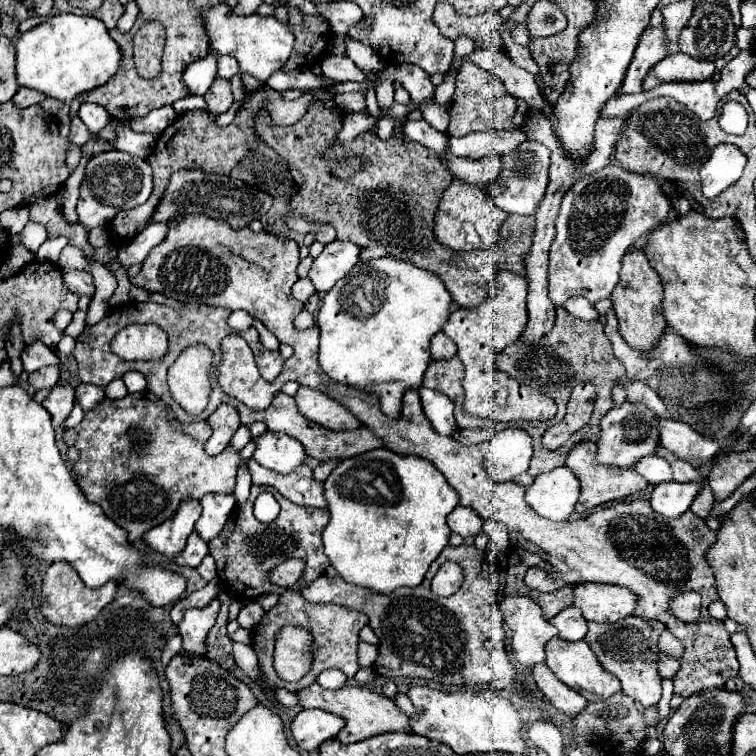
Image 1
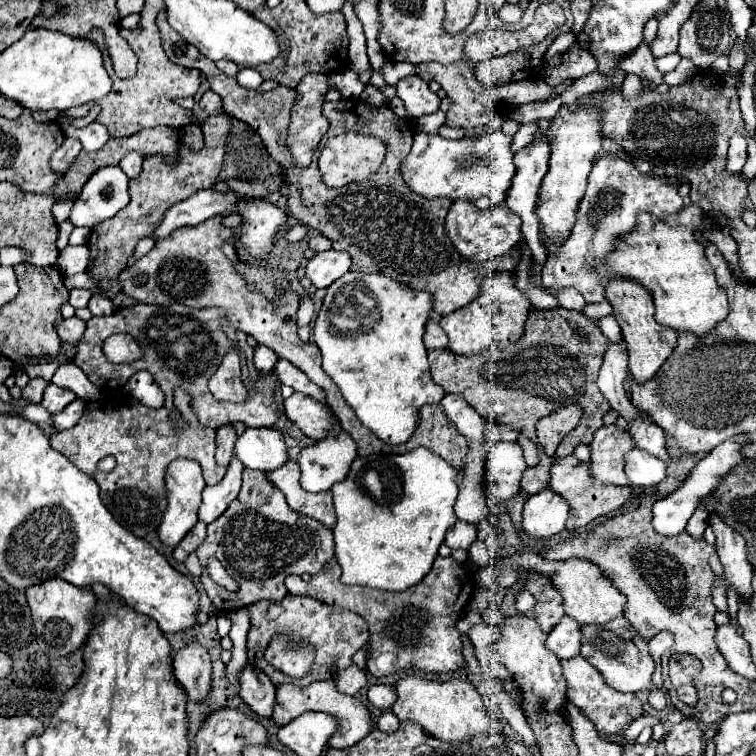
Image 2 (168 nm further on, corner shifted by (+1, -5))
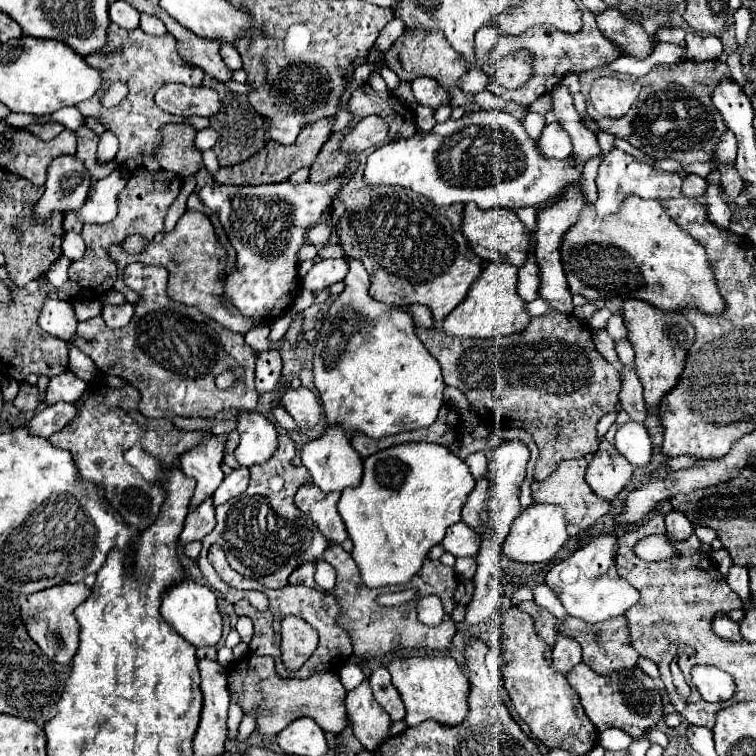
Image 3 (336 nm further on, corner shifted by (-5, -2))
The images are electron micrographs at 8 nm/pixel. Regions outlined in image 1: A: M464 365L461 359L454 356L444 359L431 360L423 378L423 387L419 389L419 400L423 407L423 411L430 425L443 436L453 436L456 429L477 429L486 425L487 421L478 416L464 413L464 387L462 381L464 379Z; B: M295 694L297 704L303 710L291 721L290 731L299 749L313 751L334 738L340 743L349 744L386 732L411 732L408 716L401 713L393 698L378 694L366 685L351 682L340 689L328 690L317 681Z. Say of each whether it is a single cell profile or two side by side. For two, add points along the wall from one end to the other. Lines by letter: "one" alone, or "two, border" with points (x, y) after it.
A: two, border (423, 386), (443, 392), (453, 401), (454, 418), (457, 426)
B: two, border (303, 709), (318, 708), (338, 714), (345, 723), (335, 735), (336, 737)

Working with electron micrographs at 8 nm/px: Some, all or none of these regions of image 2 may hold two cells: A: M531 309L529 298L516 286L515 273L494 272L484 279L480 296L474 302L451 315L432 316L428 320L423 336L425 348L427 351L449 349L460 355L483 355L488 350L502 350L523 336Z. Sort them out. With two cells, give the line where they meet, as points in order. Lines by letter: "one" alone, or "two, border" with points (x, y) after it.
A: two, border (437, 318), (436, 320), (447, 338), (448, 348)

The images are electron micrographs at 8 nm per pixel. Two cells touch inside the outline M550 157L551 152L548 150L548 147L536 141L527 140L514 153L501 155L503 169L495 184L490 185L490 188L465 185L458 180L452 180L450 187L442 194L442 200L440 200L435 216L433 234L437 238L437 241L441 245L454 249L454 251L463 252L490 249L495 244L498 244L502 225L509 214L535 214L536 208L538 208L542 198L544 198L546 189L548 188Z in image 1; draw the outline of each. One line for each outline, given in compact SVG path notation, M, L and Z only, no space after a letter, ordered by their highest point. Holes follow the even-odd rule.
M530 140L524 141L514 153L501 155L503 169L495 184L487 188L496 205L508 214L535 214L548 188L550 157L551 152L548 147Z
M452 180L450 187L442 194L435 216L433 234L441 245L454 251L490 249L498 244L502 225L508 216L508 213L496 205L487 188Z

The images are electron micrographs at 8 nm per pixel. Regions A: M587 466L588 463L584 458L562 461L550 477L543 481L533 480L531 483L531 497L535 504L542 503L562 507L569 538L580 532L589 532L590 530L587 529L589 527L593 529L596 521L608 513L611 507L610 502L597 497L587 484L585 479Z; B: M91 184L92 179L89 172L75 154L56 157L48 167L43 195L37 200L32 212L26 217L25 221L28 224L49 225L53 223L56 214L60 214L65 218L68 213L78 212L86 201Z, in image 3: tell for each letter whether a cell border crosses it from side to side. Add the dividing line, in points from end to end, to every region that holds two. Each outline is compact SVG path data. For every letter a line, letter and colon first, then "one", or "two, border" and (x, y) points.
A: one
B: one

